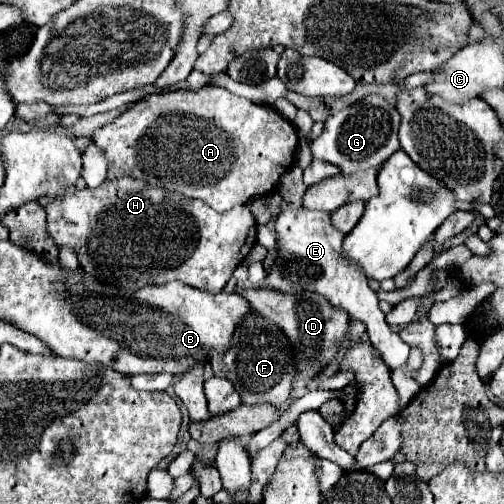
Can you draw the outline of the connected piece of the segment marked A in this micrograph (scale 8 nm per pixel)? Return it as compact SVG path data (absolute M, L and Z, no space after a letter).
M205 86L197 92L179 90L145 96L143 100L135 102L133 108L117 116L117 120L97 128L91 138L99 150L103 150L109 162L107 180L127 174L147 182L149 186L159 186L193 200L203 200L217 212L229 212L237 204L269 195L279 184L281 176L295 162L295 150L299 144L293 124L273 108L253 104L247 98L235 96L229 90L217 86Z

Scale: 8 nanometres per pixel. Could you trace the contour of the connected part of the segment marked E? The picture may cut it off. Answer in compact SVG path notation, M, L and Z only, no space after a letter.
M283 208L275 220L275 234L277 234L277 246L275 246L277 258L271 264L269 274L265 276L263 288L289 292L289 294L301 294L303 286L311 286L311 290L315 290L319 296L327 298L335 308L345 310L351 318L355 318L367 326L373 348L379 350L379 354L383 356L385 364L391 370L405 366L411 348L399 338L399 334L389 330L389 324L385 322L385 314L379 310L379 300L377 300L375 292L369 288L367 278L359 270L359 266L355 262L349 262L343 258L341 246L343 246L345 234L341 234L337 228L333 228L331 214L323 212L323 210Z

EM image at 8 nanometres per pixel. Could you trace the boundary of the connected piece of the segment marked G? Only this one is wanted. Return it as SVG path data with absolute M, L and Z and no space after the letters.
M371 94L365 100L355 102L329 116L323 134L311 142L311 154L315 160L323 160L339 166L345 174L355 174L359 170L379 166L395 150L401 148L397 138L399 124L401 124L401 116L397 108L391 106L385 98Z

